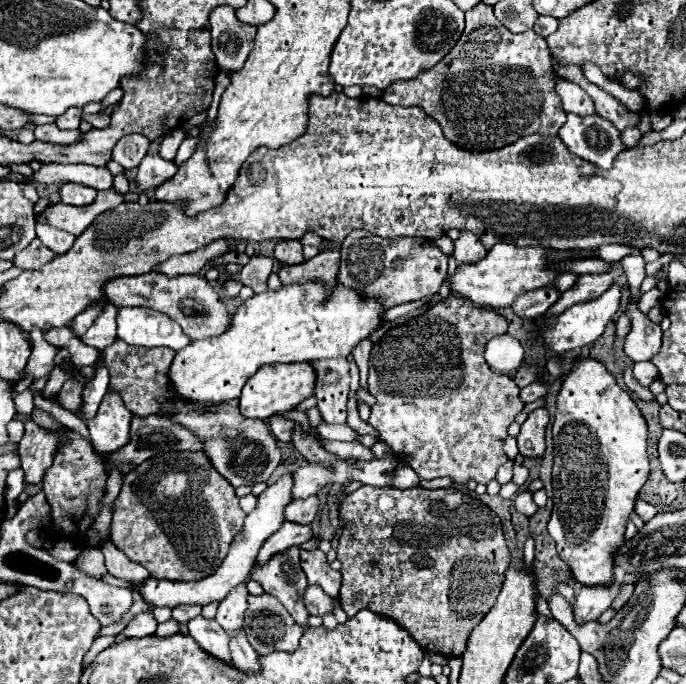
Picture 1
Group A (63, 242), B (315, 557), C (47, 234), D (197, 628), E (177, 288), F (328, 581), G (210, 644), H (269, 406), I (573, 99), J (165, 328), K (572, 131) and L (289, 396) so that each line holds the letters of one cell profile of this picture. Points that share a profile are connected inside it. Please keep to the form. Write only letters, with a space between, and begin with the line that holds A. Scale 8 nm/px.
A C
B F
D G
E
H L
I
J
K

